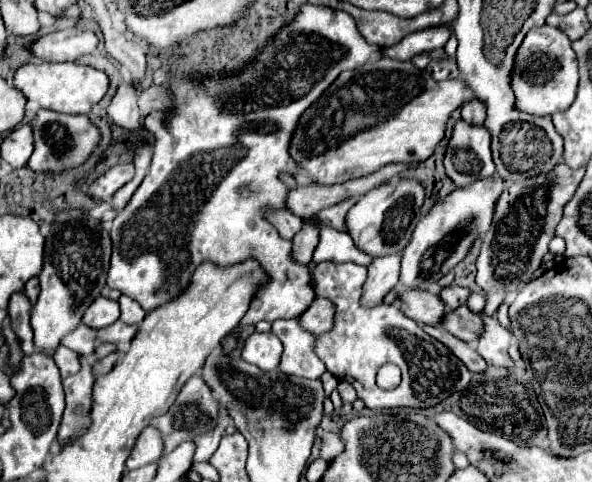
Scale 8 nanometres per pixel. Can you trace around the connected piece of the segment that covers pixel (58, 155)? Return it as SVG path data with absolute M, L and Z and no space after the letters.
M53 110L37 112L37 120L33 122L33 136L35 136L35 150L27 166L33 172L47 172L47 174L61 174L65 170L79 168L89 160L89 156L101 142L101 130L91 122L87 114L73 116Z

